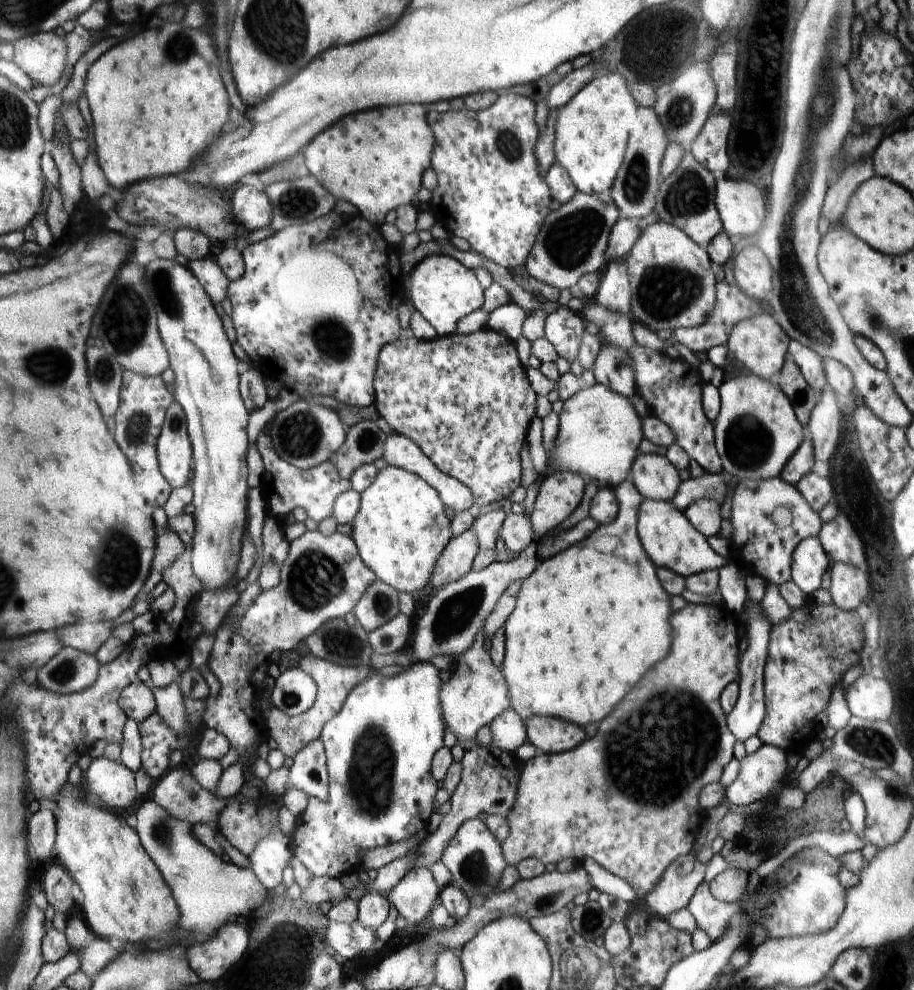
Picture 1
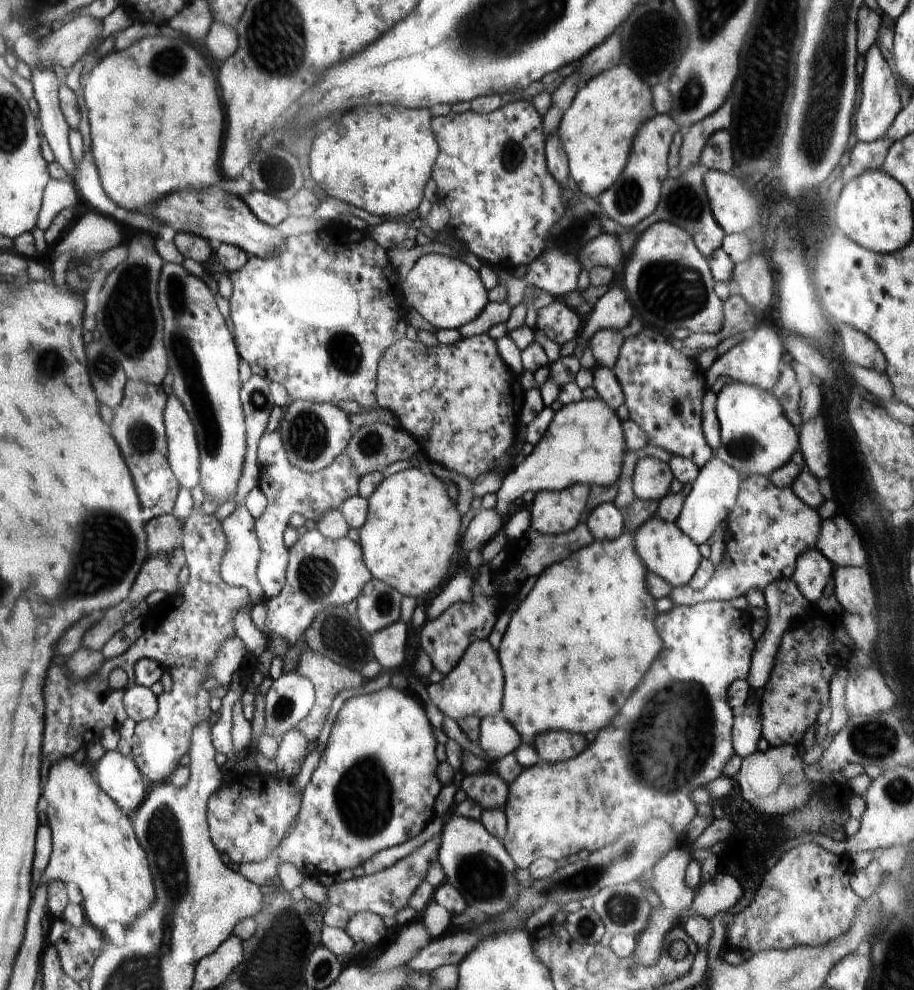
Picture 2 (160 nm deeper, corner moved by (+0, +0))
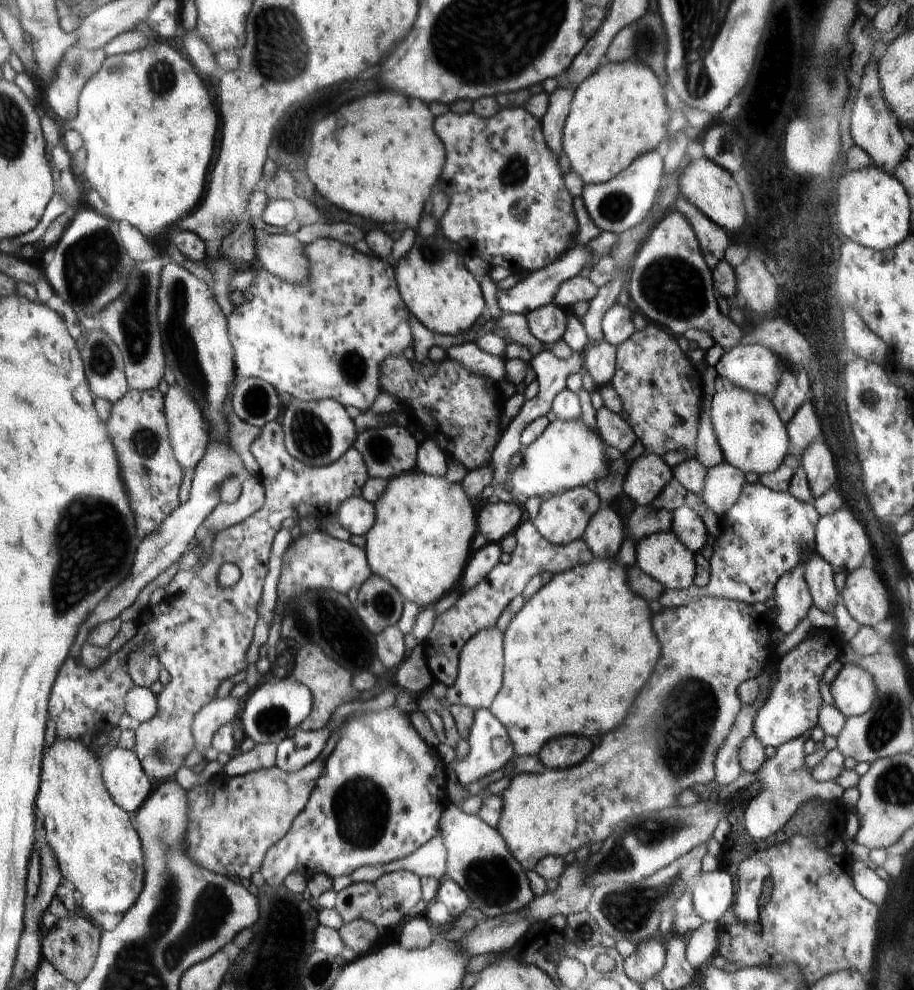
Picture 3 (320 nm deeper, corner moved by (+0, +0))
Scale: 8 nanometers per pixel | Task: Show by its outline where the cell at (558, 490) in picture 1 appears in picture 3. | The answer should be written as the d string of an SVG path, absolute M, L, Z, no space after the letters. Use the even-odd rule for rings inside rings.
M576 487L570 491L551 496L540 505L538 516L532 521L536 530L555 545L565 545L582 539L588 530L589 520L598 512L598 496L586 487Z

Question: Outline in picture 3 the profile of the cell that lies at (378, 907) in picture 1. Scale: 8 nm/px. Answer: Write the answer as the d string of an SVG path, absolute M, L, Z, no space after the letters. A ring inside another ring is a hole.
M356 919L348 924L343 924L338 934L346 948L350 948L358 954L366 954L370 948L374 948L374 942L377 942L382 931L371 922Z

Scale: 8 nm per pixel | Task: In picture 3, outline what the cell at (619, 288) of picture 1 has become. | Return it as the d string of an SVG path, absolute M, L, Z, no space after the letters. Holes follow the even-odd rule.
M618 303L607 310L601 320L601 329L604 338L614 346L622 344L633 335L633 315L629 305L623 306Z

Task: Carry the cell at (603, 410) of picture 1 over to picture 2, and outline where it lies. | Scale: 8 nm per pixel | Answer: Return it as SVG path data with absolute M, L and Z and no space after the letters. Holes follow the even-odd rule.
M582 399L562 405L555 412L547 433L516 468L504 476L496 496L495 509L500 516L508 516L508 505L526 492L564 491L576 483L610 486L618 480L622 470L624 438L620 419L602 399Z

